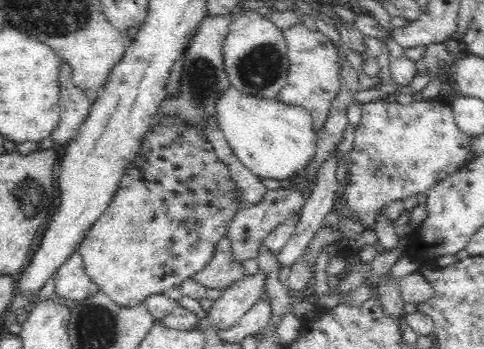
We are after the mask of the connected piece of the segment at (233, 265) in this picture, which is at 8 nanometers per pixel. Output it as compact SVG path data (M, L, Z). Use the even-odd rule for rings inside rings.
M227 236L217 242L215 253L209 264L201 269L201 272L193 274L191 279L207 289L217 289L223 292L243 274L245 274L243 262L235 259L235 251Z

